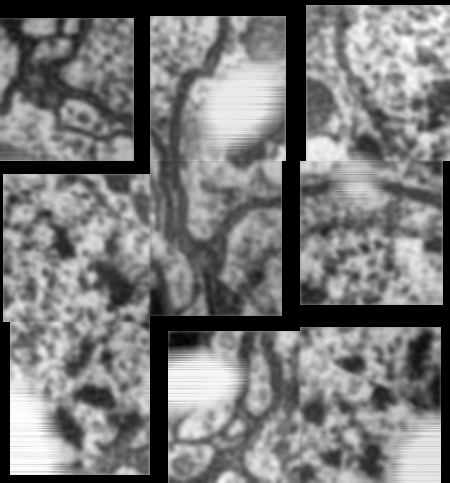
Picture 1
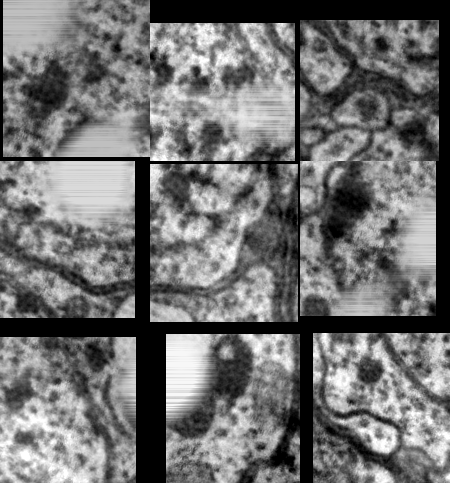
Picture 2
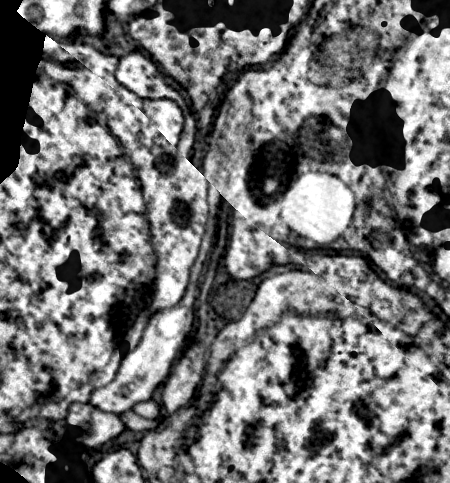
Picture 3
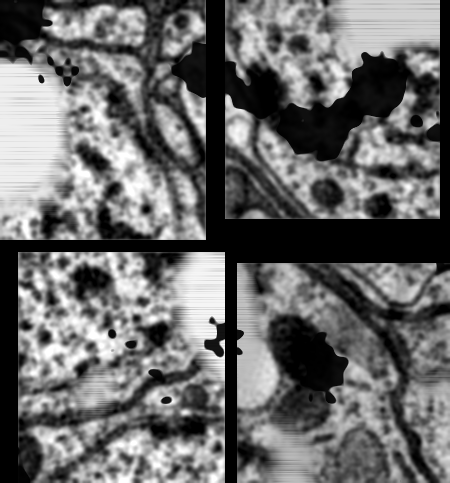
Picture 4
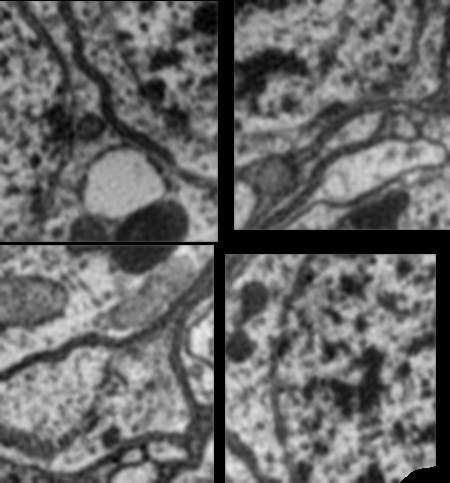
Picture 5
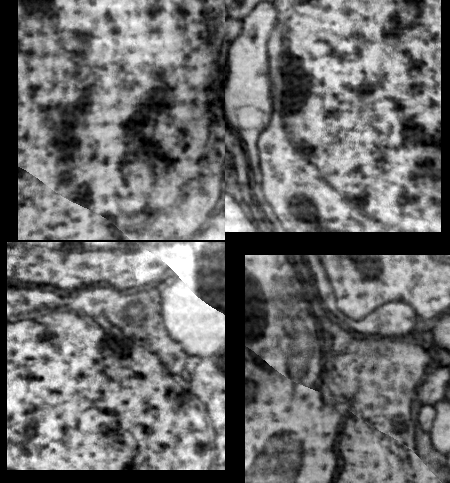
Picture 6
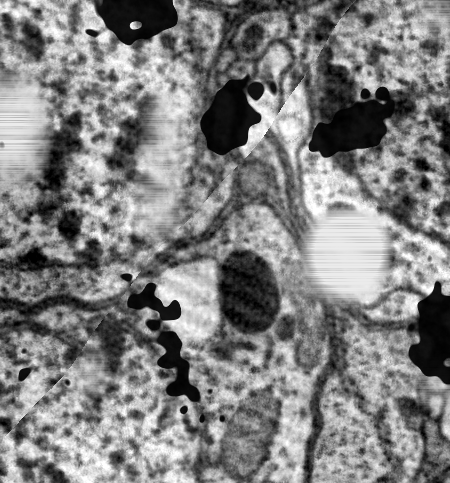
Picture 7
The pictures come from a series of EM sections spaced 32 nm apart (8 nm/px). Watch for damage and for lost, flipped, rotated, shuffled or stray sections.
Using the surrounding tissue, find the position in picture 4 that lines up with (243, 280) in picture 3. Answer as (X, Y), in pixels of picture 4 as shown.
(238, 212)

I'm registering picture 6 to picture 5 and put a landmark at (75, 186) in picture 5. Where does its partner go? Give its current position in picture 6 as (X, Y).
(180, 352)

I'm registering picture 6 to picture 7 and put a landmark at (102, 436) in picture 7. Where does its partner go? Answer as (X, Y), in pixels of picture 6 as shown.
(112, 450)

